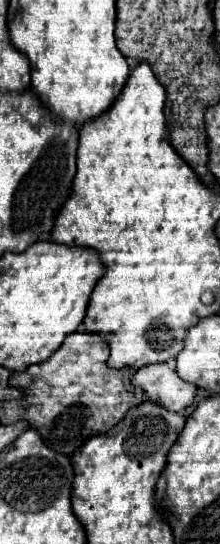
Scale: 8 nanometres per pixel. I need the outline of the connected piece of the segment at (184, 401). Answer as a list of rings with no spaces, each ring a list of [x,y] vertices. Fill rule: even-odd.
[[[149,364],[139,368],[133,378],[133,386],[139,386],[147,398],[171,412],[183,412],[193,404],[197,388],[189,382],[183,382],[169,364]]]

